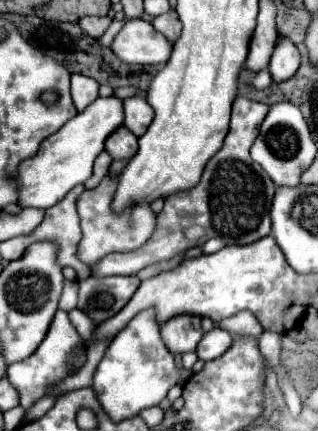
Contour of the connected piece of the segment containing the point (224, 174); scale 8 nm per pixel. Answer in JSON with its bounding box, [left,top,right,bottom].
[92,98,276,276]

